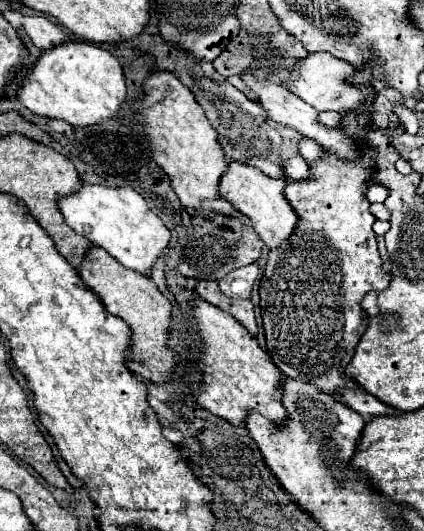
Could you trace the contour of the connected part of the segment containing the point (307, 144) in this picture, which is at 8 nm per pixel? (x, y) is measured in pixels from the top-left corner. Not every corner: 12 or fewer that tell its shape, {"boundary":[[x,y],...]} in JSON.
{"boundary":[[298,137],[298,151],[308,163],[326,157],[314,139]]}

